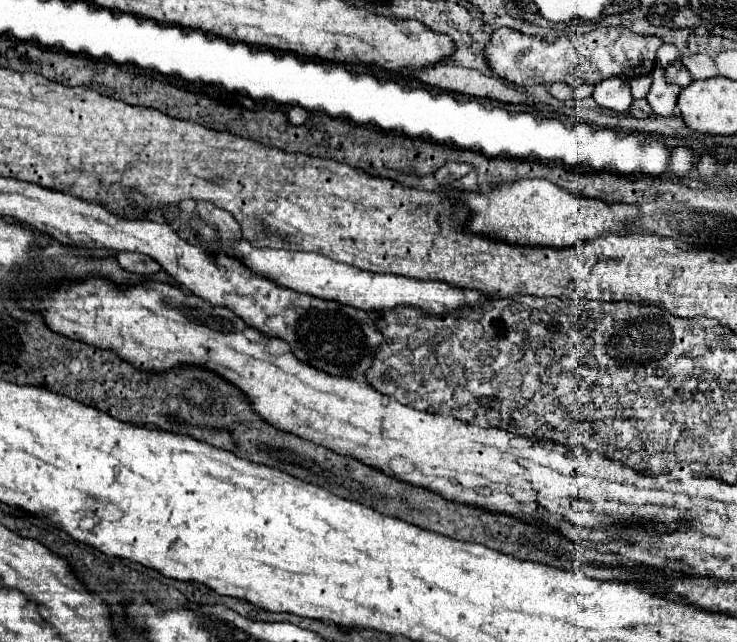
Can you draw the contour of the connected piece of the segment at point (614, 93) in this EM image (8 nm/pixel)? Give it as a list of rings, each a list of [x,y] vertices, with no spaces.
[[[610,77],[610,79],[604,79],[598,85],[594,85],[592,97],[600,107],[606,107],[606,109],[612,109],[618,113],[628,111],[630,103],[632,103],[630,85],[620,77]]]

